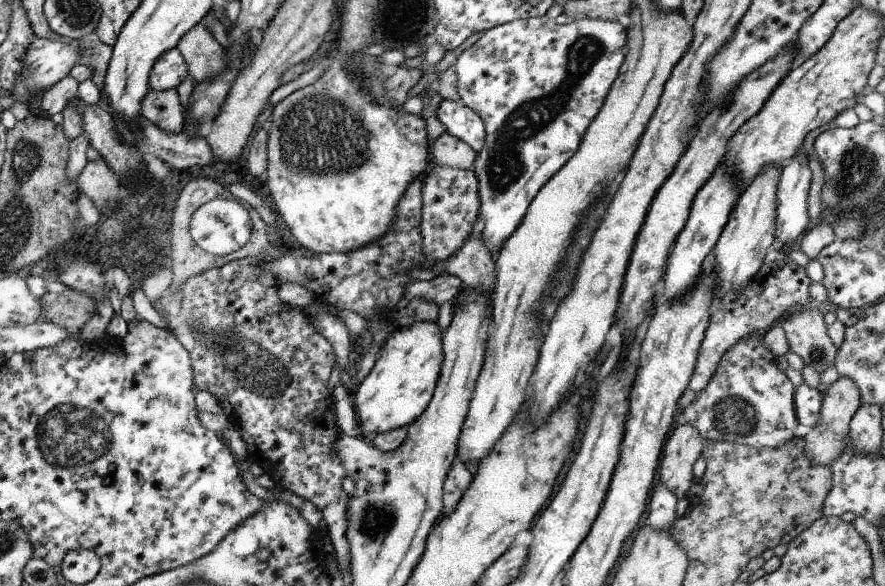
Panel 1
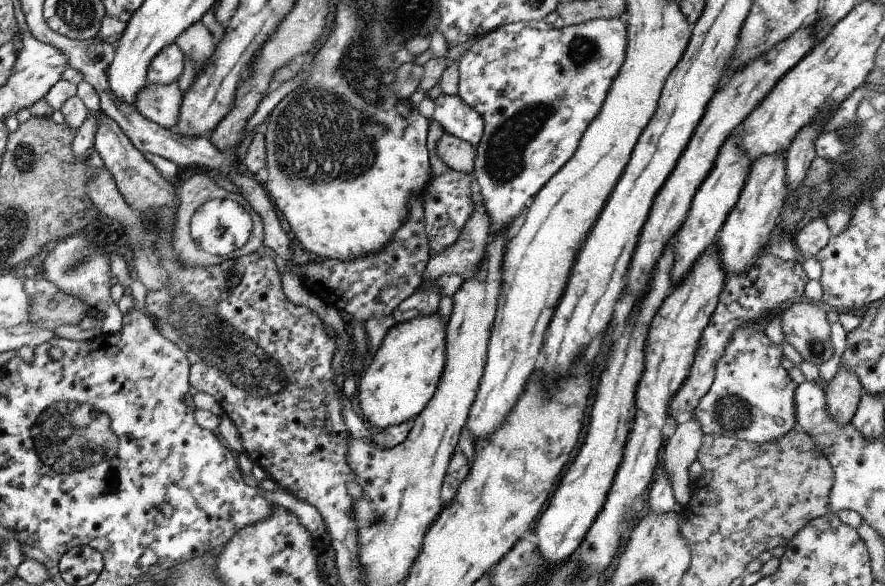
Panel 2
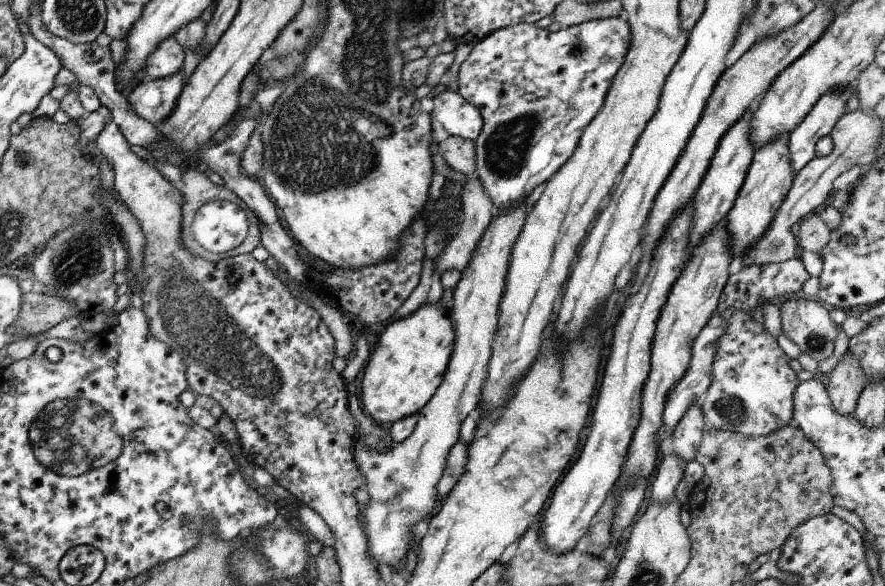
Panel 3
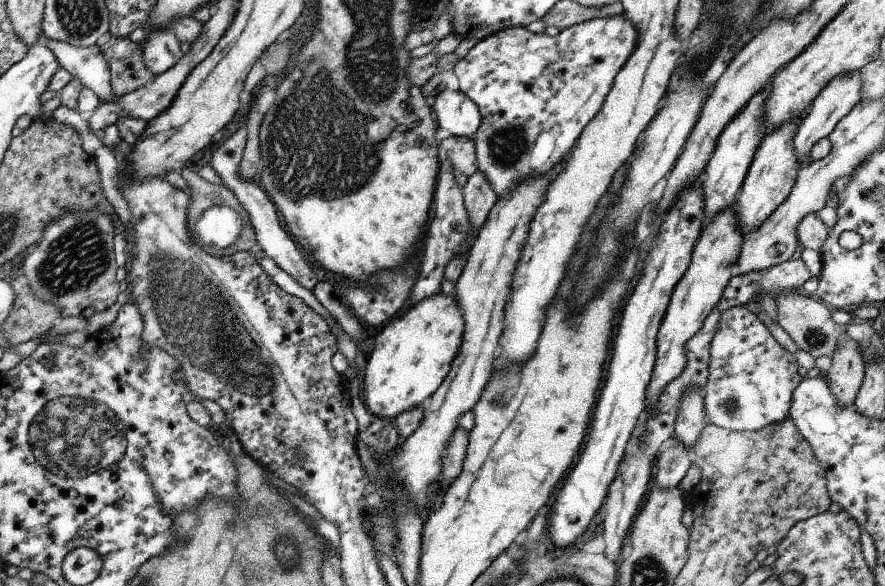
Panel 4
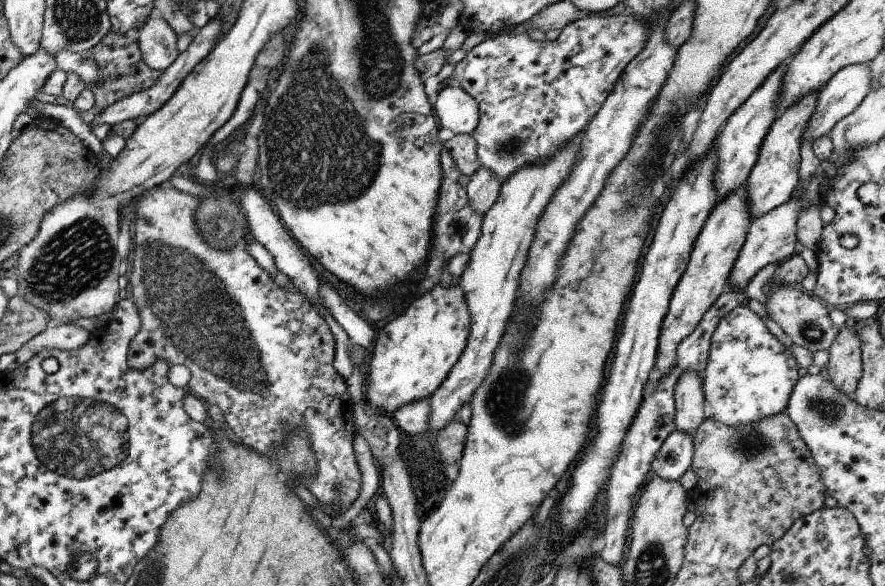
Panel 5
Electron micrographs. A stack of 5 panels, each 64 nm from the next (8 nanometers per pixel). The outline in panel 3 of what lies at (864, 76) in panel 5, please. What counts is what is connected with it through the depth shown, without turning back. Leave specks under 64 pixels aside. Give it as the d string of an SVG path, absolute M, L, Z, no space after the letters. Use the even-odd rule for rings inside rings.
M856 86L839 89L837 91L829 91L822 94L818 101L811 107L811 110L804 119L788 134L788 151L790 158L790 166L794 170L794 174L804 165L815 157L814 146L817 140L822 136L829 135L833 125L837 119L845 112L845 102L849 100L849 96L856 92Z

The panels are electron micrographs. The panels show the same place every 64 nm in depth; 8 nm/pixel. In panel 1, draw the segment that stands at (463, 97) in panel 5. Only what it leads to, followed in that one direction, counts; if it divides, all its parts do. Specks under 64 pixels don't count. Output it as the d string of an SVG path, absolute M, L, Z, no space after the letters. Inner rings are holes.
M442 99L434 115L445 126L445 133L462 140L475 152L483 146L485 133L481 118L459 99Z

